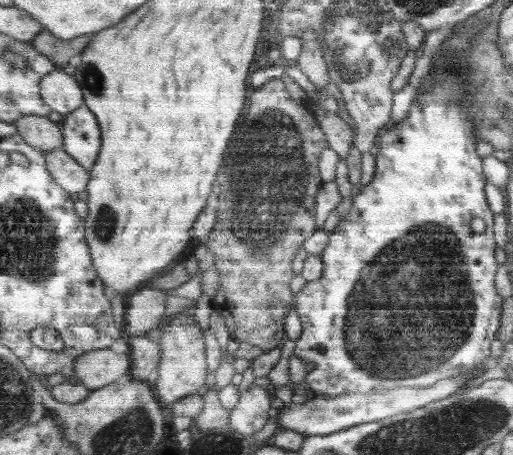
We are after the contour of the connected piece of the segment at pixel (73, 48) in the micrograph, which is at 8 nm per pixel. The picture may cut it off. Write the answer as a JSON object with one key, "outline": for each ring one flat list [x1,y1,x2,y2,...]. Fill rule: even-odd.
{"outline":[[46,29,32,42,36,49,46,54,52,61,57,62,59,68,64,68,72,61,72,57,82,55,91,41,90,35,83,35,71,40,60,39]]}

